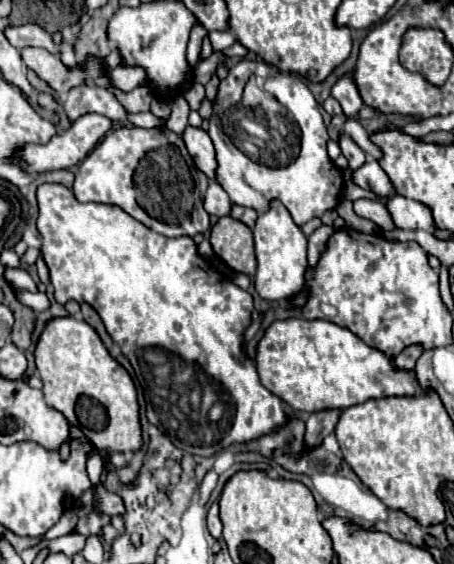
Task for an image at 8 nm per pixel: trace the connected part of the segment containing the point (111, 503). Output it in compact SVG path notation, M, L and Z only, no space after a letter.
M101 483L97 485L97 489L95 489L95 493L93 493L93 503L95 503L95 509L97 509L97 511L101 511L103 515L109 515L109 517L121 515L121 513L125 511L121 497L109 493Z

